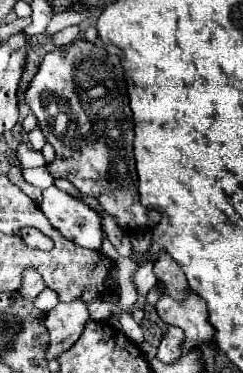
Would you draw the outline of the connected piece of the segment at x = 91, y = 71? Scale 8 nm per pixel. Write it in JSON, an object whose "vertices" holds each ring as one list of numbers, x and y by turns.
{"vertices":[[77,39,67,47,47,53,39,65,39,71,31,79,25,101,35,113,43,135,55,149,53,163,47,165,53,177,69,179,81,193,93,195,101,207,119,219,119,225,131,235,139,225,155,227,159,223,159,213,149,211,139,203,137,193,137,171,133,159,133,113,129,107,129,93,125,81,125,69,119,55,109,55,103,47]]}

